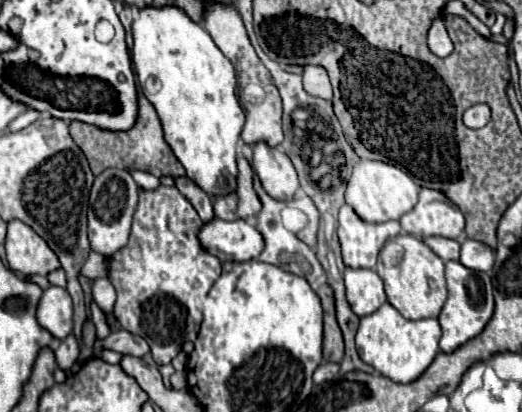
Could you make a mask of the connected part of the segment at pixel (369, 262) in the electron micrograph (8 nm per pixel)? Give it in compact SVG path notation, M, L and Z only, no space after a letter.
M343 205L339 211L339 241L345 265L373 269L385 241L397 237L399 231L399 221L367 223L349 205Z

